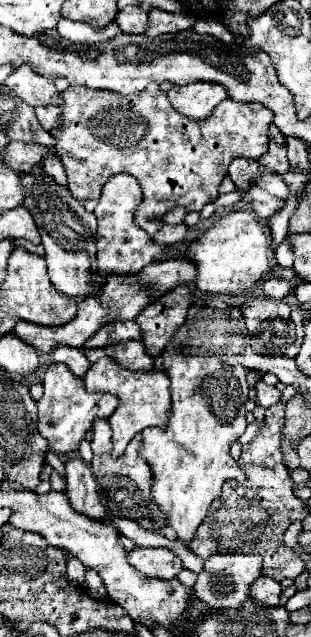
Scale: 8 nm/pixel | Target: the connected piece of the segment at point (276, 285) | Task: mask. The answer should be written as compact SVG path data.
M276 277L268 279L268 281L262 285L264 297L276 299L276 301L278 301L278 299L284 299L290 289L294 289L294 283L292 283L292 281L288 281L288 279L276 279Z

